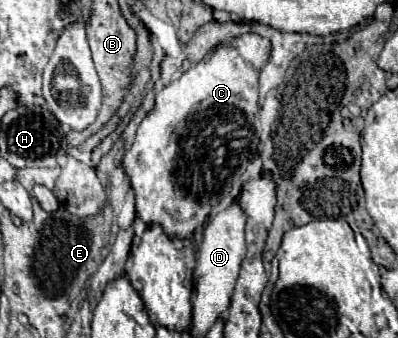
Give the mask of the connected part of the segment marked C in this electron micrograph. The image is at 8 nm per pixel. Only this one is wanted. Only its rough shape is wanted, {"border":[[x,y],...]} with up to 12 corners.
{"border":[[244,33],[156,93],[124,171],[192,237],[256,149],[270,41]]}

